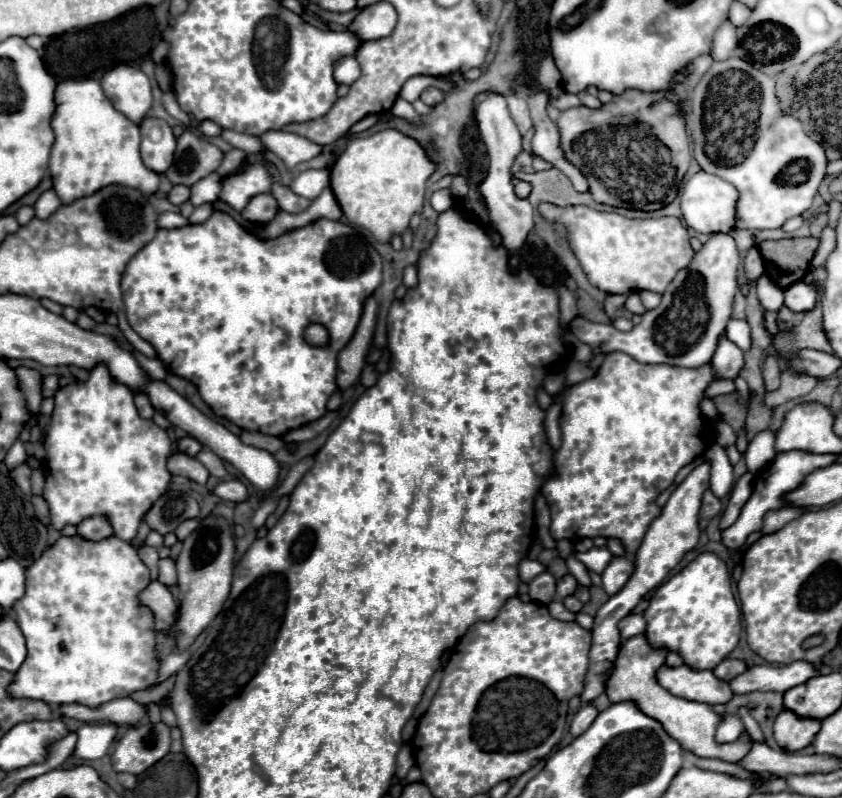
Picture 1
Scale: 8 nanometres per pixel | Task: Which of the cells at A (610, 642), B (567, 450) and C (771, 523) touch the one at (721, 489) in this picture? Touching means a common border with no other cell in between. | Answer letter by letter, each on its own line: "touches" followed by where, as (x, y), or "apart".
A: touches (710, 470)
B: touches (707, 447)
C: apart

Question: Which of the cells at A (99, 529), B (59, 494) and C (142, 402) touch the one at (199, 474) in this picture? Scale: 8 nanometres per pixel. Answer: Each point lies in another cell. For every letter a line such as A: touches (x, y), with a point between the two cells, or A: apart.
A: apart
B: touches (168, 468)
C: apart

